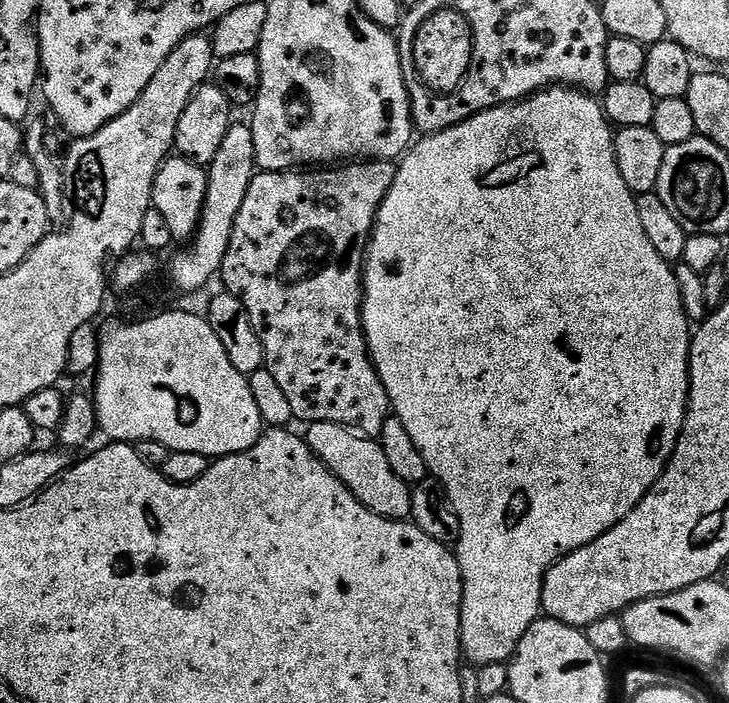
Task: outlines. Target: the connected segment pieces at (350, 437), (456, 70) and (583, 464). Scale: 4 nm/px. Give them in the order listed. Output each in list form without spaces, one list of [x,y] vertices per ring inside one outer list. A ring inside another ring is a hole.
[[[318,422],[308,424],[306,439],[314,455],[332,471],[374,514],[387,520],[407,521],[412,514],[412,488],[390,466],[382,446],[375,439],[342,424]]]
[[[447,8],[430,14],[426,22],[418,26],[418,34],[414,35],[410,49],[410,60],[424,93],[436,100],[447,98],[450,86],[458,86],[467,78],[474,46],[472,26],[461,12]]]
[[[553,86],[542,92],[535,92],[533,96],[515,104],[503,104],[497,108],[491,108],[476,116],[471,116],[469,120],[458,126],[417,139],[409,147],[403,159],[399,161],[394,182],[376,215],[376,224],[372,227],[372,239],[368,242],[368,251],[364,257],[362,322],[364,323],[364,337],[368,343],[368,352],[372,356],[372,365],[376,367],[376,373],[380,376],[382,386],[386,386],[388,402],[395,419],[400,420],[402,426],[406,426],[406,431],[410,433],[410,439],[414,442],[414,446],[418,446],[422,458],[426,458],[426,466],[431,479],[437,480],[447,490],[450,502],[458,514],[460,537],[454,545],[454,551],[464,583],[462,606],[460,607],[460,651],[463,659],[467,663],[469,660],[472,666],[503,664],[511,661],[513,654],[516,653],[518,642],[541,615],[540,599],[544,593],[544,575],[564,556],[569,556],[571,552],[577,552],[582,546],[602,538],[602,534],[606,534],[614,526],[621,524],[639,506],[642,498],[646,498],[646,494],[654,486],[654,482],[658,482],[658,478],[664,473],[668,459],[672,457],[674,446],[682,434],[684,415],[688,412],[688,355],[692,345],[693,329],[690,327],[686,310],[682,306],[682,294],[678,290],[673,265],[664,260],[662,254],[658,254],[658,250],[654,250],[650,238],[646,238],[646,230],[642,230],[642,222],[638,219],[636,196],[628,189],[626,181],[622,179],[622,174],[618,170],[614,128],[604,114],[603,103],[595,95],[579,88],[560,87]]]

